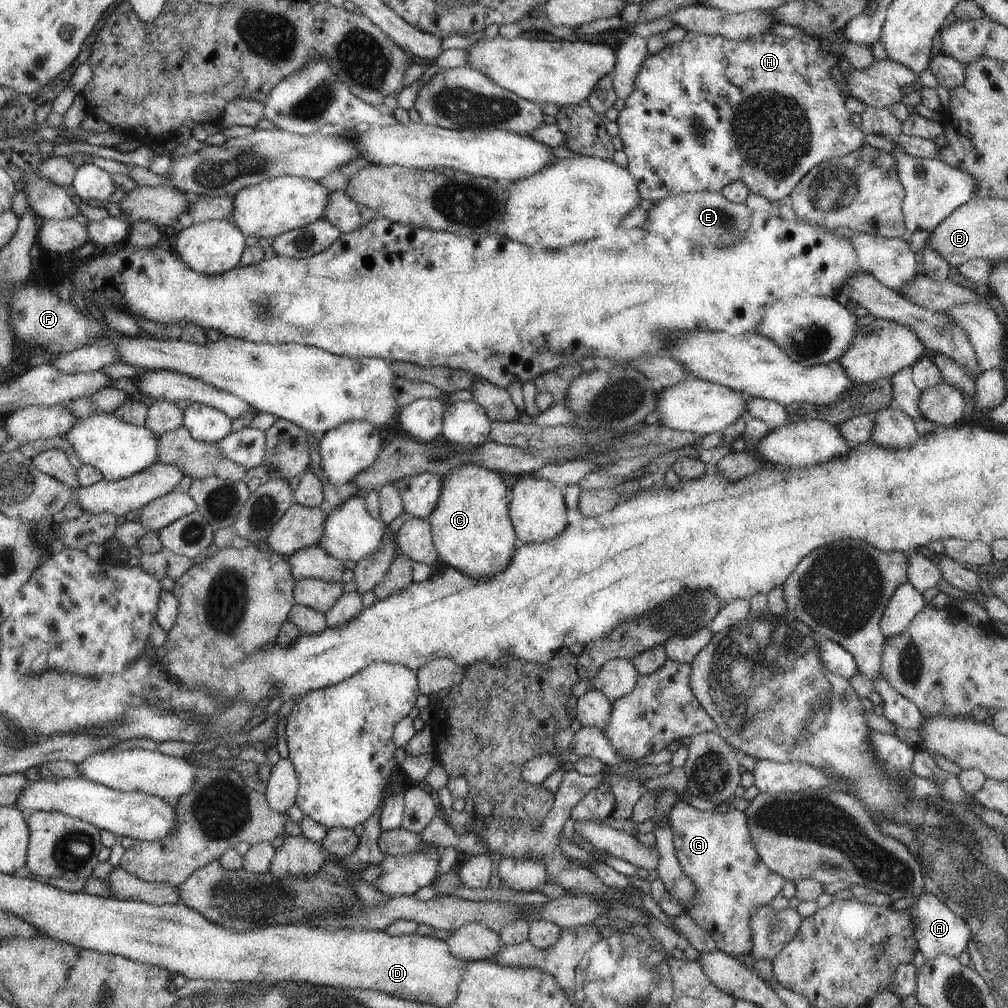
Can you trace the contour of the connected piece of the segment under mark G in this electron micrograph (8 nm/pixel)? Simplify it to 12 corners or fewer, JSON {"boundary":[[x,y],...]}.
{"boundary":[[678,799],[662,818],[696,886],[685,913],[740,958],[784,878],[746,814]]}

